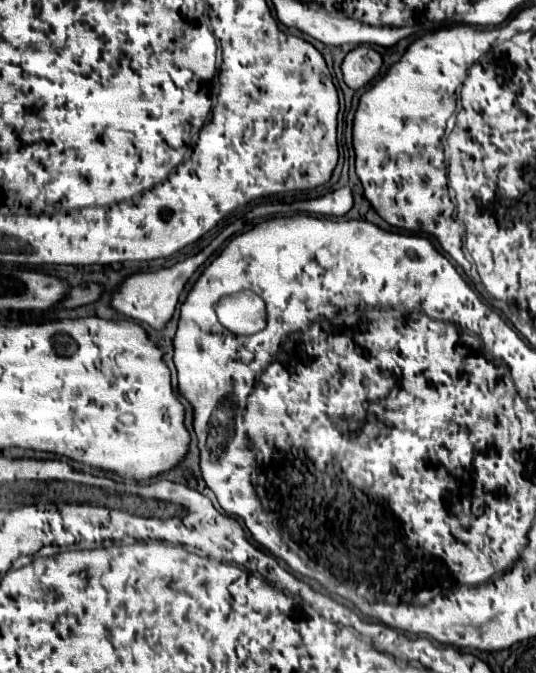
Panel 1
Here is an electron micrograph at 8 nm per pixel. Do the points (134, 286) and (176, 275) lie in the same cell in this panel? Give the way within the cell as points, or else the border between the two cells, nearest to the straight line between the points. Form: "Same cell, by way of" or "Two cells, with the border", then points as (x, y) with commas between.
Same cell, by way of (155, 281)

